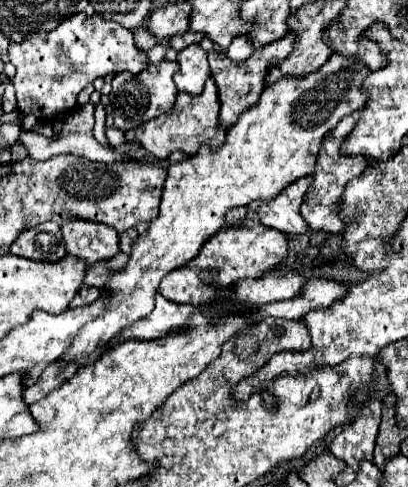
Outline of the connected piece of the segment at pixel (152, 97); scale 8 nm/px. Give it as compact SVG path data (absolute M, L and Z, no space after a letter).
M161 59L155 65L149 65L147 69L143 69L137 75L131 73L119 73L113 77L113 91L111 91L111 107L113 107L113 119L115 119L115 127L129 131L141 123L145 123L147 119L153 119L165 111L171 109L171 103L175 103L175 95L177 95L177 87L173 81L175 71L179 71L177 61L167 61Z

